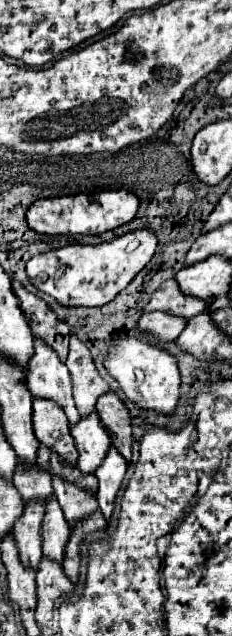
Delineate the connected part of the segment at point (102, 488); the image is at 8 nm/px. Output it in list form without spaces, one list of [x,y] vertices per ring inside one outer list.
[[[110,448],[108,458],[104,458],[104,466],[100,466],[100,470],[96,470],[96,478],[100,482],[96,500],[98,500],[100,510],[106,520],[110,520],[110,516],[112,516],[114,500],[116,500],[116,494],[124,480],[124,474],[126,474],[126,460],[118,454],[116,448]]]

